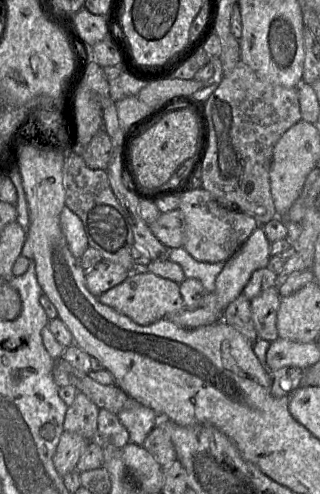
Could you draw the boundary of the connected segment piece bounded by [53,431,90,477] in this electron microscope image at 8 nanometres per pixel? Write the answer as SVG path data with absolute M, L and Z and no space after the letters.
M64 431L53 456L53 464L60 476L76 468L77 462L90 441L84 437Z

